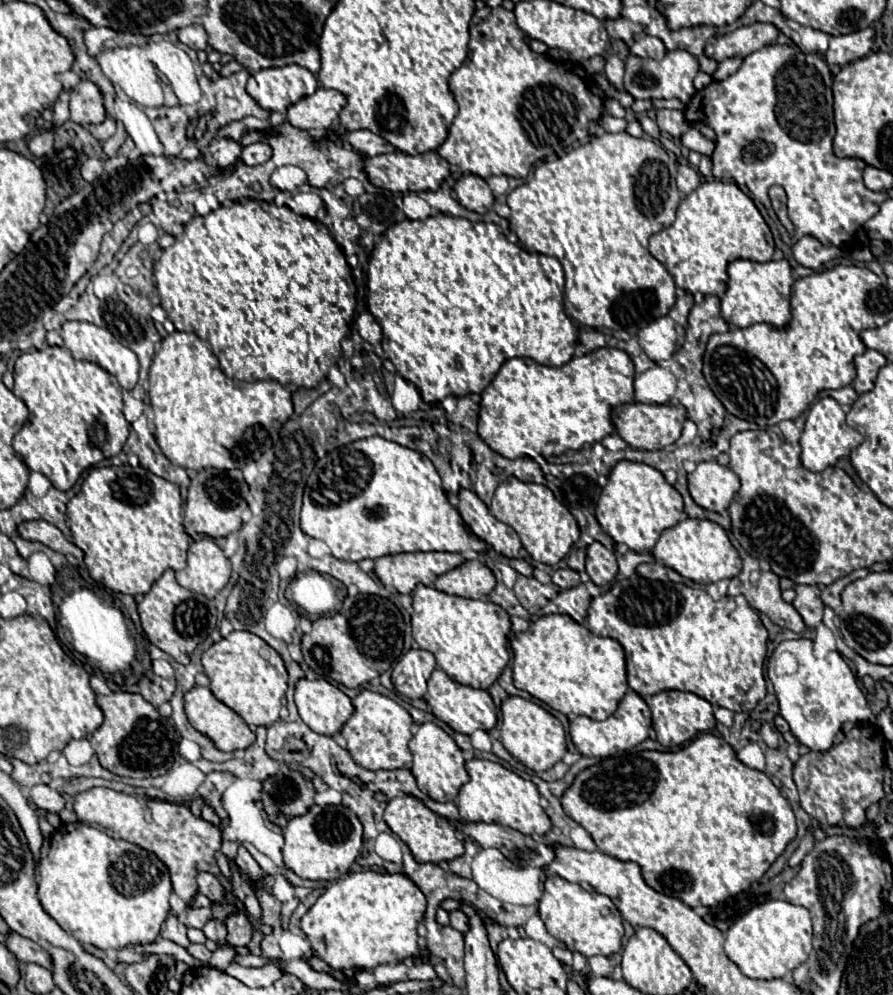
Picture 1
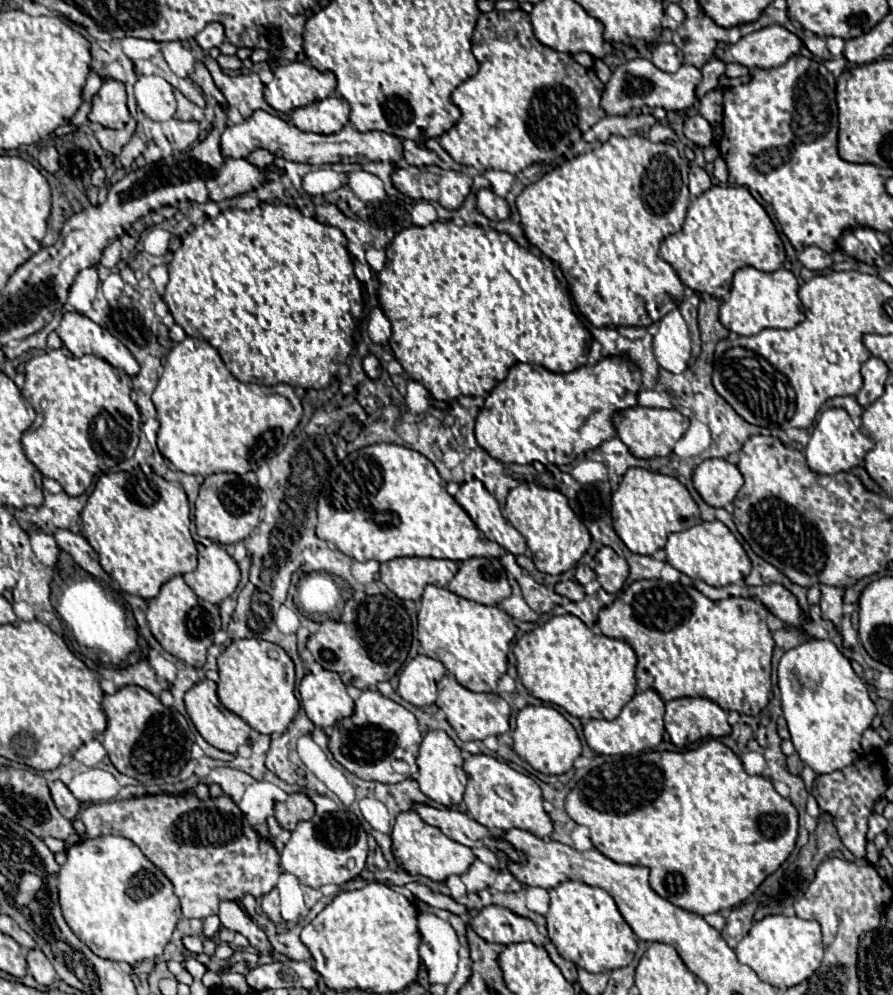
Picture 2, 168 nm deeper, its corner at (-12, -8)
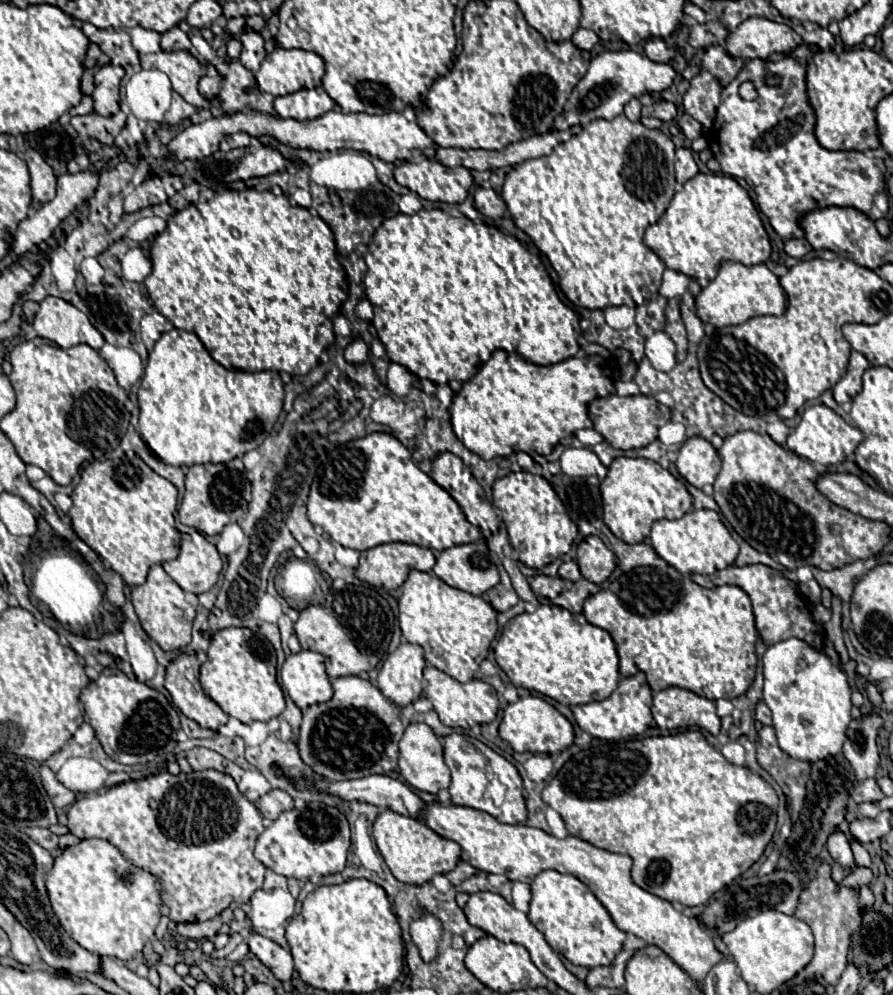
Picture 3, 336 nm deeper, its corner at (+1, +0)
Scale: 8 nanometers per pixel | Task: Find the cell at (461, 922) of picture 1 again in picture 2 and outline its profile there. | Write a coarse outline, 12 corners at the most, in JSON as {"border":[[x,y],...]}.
{"border":[[501,906],[483,908],[471,928],[483,940],[503,946],[543,946],[533,920]]}

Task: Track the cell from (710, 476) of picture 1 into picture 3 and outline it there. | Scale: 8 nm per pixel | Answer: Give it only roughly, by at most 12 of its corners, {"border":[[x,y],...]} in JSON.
{"border":[[708,440],[682,444],[676,468],[692,486],[714,484],[722,460]]}

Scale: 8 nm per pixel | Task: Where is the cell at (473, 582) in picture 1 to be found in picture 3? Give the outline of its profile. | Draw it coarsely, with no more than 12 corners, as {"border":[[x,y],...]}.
{"border":[[484,540],[444,550],[434,574],[476,596],[500,582]]}

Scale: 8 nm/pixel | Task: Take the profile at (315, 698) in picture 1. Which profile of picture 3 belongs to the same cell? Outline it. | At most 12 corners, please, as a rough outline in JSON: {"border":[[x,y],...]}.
{"border":[[290,654],[282,686],[298,708],[332,698],[324,656]]}

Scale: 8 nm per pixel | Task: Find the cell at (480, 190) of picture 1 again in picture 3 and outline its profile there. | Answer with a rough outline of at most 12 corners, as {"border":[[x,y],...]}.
{"border":[[492,188],[474,190],[474,206],[488,218],[502,218],[506,204]]}

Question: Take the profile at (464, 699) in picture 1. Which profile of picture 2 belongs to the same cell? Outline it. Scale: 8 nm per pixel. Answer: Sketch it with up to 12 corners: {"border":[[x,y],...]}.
{"border":[[453,676],[439,682],[437,706],[461,740],[509,730],[509,704],[477,694]]}

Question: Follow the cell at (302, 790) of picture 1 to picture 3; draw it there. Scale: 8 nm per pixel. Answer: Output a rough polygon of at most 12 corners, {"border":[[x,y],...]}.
{"border":[[270,790],[260,796],[260,812],[276,820],[294,808],[294,800],[284,790]]}

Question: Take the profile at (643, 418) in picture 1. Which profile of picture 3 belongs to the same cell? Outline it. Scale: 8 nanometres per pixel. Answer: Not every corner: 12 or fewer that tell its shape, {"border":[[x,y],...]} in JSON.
{"border":[[606,396],[588,406],[604,440],[644,448],[670,422],[654,396]]}

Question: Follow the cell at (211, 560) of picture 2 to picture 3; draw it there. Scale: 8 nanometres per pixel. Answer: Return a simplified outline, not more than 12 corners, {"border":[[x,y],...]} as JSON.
{"border":[[200,532],[182,534],[178,558],[164,562],[184,592],[218,582],[222,558]]}

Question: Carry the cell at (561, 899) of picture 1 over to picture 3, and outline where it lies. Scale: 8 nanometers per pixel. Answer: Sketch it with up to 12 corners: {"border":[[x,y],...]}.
{"border":[[572,874],[532,880],[530,922],[572,964],[608,966],[626,934]]}

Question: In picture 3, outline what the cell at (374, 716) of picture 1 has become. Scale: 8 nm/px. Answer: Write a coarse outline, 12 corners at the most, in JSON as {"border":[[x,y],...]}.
{"border":[[360,676],[304,710],[302,760],[326,780],[396,770],[398,708]]}

